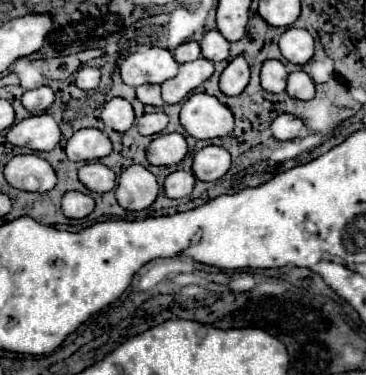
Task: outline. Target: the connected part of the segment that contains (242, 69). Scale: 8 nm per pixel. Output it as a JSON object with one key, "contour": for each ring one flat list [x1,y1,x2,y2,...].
{"contour":[[242,55,234,57,220,75,220,91,224,95,240,95,240,91,244,91,244,87,248,85,248,75,250,69,244,57]]}

